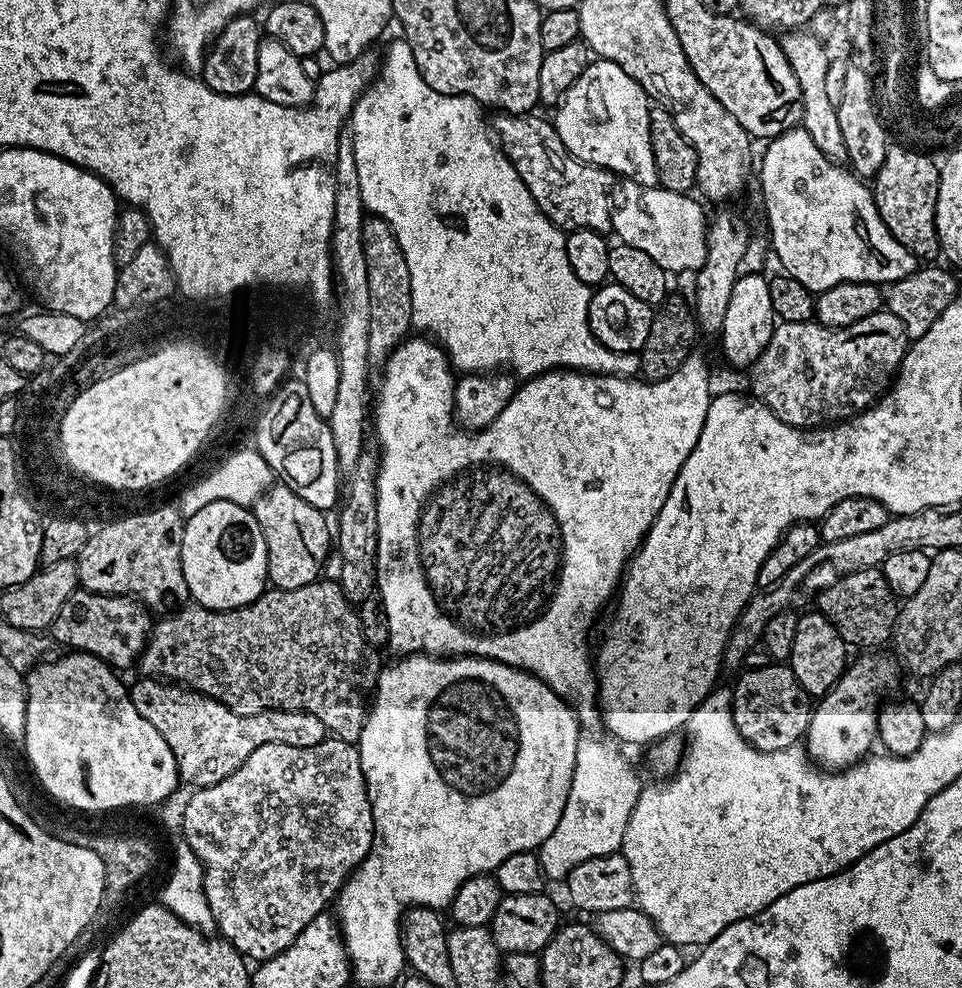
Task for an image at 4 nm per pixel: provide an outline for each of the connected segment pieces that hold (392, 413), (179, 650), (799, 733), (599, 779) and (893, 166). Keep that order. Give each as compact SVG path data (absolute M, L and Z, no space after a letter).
M409 338L399 344L382 369L384 381L380 384L380 393L374 396L376 436L380 439L375 587L390 622L388 644L396 647L400 654L427 654L437 658L481 656L484 660L497 660L512 668L523 668L542 683L550 685L569 705L575 706L579 719L585 725L592 724L596 720L598 672L594 667L593 653L592 656L588 653L588 635L592 632L596 615L607 606L608 599L610 604L617 595L618 585L632 557L639 552L678 478L680 468L686 458L690 458L690 450L694 450L698 434L702 434L706 410L714 395L714 389L708 385L708 364L699 354L693 354L674 374L647 382L632 376L601 376L575 370L543 372L529 379L525 388L524 385L517 387L511 402L488 428L465 430L454 423L457 377L448 353L431 339L420 339L424 340Z
M321 578L315 584L302 586L298 590L269 587L253 604L244 604L241 608L217 610L215 608L203 608L195 602L188 602L185 608L178 609L173 616L168 616L165 620L157 619L155 621L148 646L138 661L138 669L140 668L139 675L141 677L175 682L185 689L214 698L225 704L230 710L234 710L234 714L253 716L259 712L271 712L273 710L309 712L314 714L314 718L322 718L322 722L327 726L329 733L335 734L339 739L356 742L359 741L364 729L364 721L370 711L370 697L373 695L376 681L379 680L382 671L379 655L381 653L373 648L370 642L366 642L366 638L362 634L359 611L345 598L339 583L335 579Z
M773 662L741 671L737 676L740 677L736 680L736 688L731 689L732 717L738 734L742 734L746 743L763 752L786 750L800 744L812 720L814 700L800 685L792 667L784 662Z
M585 733L576 744L576 761L574 774L570 782L570 794L566 798L566 806L562 810L562 818L558 818L558 826L554 826L554 834L540 843L538 855L542 862L545 877L549 881L567 881L570 870L574 866L582 866L590 858L611 856L619 853L624 846L626 822L630 822L630 814L634 814L634 806L640 797L642 779L636 768L620 753L616 744L611 744L604 736Z
M912 146L889 147L886 154L886 162L882 164L882 170L874 177L874 195L876 198L876 209L882 218L882 222L894 234L910 254L914 254L917 261L932 262L935 256L941 255L940 239L936 229L936 207L938 206L938 186L940 185L940 168L928 156L923 156L923 151L917 150Z

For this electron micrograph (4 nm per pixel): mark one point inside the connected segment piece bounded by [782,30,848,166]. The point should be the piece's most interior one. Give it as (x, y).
(808, 58)

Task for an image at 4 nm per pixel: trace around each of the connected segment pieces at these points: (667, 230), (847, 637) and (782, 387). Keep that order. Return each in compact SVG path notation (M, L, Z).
M631 182L625 183L624 201L612 213L612 232L615 239L622 244L638 246L638 250L643 250L658 266L662 266L669 274L676 272L695 273L704 267L709 259L708 251L708 231L710 229L709 221L704 221L705 205L699 199L691 200L691 195L683 192L671 192L662 187L641 188L640 185Z
M880 568L858 570L858 574L846 574L842 578L838 578L838 582L834 582L834 586L825 588L823 592L819 593L818 608L838 630L838 634L844 639L845 645L857 644L858 647L864 648L860 650L876 650L879 649L876 648L879 644L884 644L887 640L889 643L893 639L898 615L898 600Z
M881 310L870 314L870 318L862 318L862 322L854 322L854 326L846 326L845 328L827 328L815 322L803 324L802 322L790 322L789 324L777 323L774 334L770 338L770 342L766 346L766 350L762 350L762 354L752 364L750 375L752 375L751 395L759 400L761 404L765 404L769 410L778 418L782 418L782 422L786 422L795 428L810 428L827 425L829 422L840 422L845 418L851 418L866 408L871 408L885 392L888 391L895 375L900 370L900 364L904 361L904 356L908 352L909 338L904 329L904 323L898 318L894 318L894 314L890 314L887 310Z

